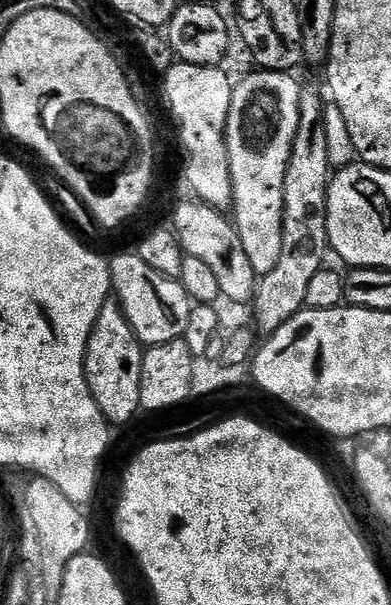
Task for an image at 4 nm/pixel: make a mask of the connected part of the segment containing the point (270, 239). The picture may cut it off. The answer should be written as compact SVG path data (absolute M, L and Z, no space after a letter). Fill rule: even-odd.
M257 69L254 72L254 75L247 76L233 88L231 109L227 113L225 126L225 149L233 186L231 222L239 233L239 241L243 241L243 253L247 253L251 269L255 269L255 273L260 277L275 269L279 252L283 249L283 185L295 141L295 129L299 129L299 117L303 113L303 87L292 79L292 74L283 71Z

